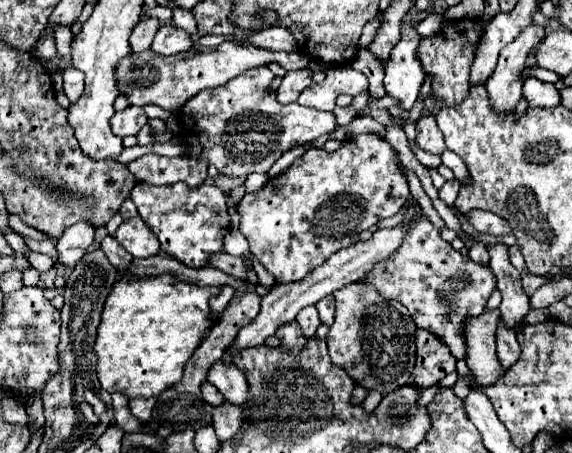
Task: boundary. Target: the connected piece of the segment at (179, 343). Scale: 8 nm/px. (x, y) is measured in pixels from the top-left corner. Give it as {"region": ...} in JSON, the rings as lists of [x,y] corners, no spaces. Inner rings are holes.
{"region":[[[124,275],[114,287],[112,287],[112,293],[108,295],[106,299],[106,305],[104,305],[104,311],[102,311],[102,321],[98,325],[98,335],[96,335],[96,343],[94,343],[94,353],[98,357],[96,361],[96,373],[98,373],[98,381],[100,381],[100,387],[108,393],[122,393],[126,397],[158,397],[164,389],[176,385],[180,379],[182,379],[182,371],[184,371],[184,365],[186,361],[190,359],[190,355],[194,353],[194,349],[202,343],[202,339],[206,337],[208,329],[212,327],[212,323],[208,321],[208,299],[212,295],[220,293],[220,289],[214,289],[214,287],[190,287],[188,283],[182,283],[182,281],[176,281],[172,275],[156,275],[156,277],[130,277],[130,275]]]}

